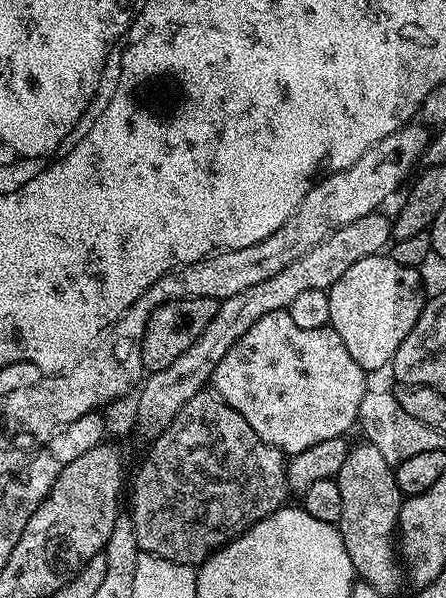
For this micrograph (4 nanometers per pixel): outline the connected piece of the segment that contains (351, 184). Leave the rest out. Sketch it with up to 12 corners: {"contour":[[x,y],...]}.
{"contour":[[401,127],[319,178],[272,237],[158,279],[123,337],[179,297],[221,301],[276,277],[415,170],[427,128]]}

